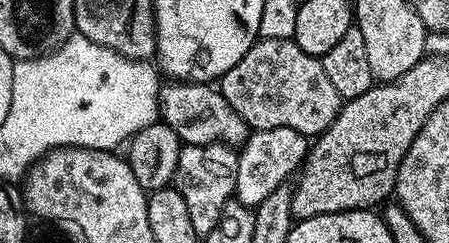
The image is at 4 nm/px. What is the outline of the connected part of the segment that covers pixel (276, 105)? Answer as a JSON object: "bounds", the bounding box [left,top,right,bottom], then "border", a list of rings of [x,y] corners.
{"bounds":[219,38,343,136],"border":[[[265,38],[254,42],[252,48],[219,79],[221,95],[243,116],[252,131],[270,130],[271,128],[295,128],[295,132],[306,136],[316,136],[325,131],[326,128],[339,116],[343,105],[343,99],[339,92],[335,92],[331,80],[327,80],[327,72],[323,72],[323,64],[316,54],[303,52],[299,44],[285,38]]]}

